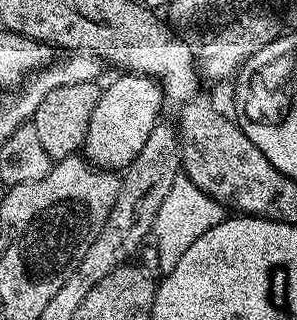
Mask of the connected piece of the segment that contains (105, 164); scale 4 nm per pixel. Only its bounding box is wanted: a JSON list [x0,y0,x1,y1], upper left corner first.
[82,75,166,169]

